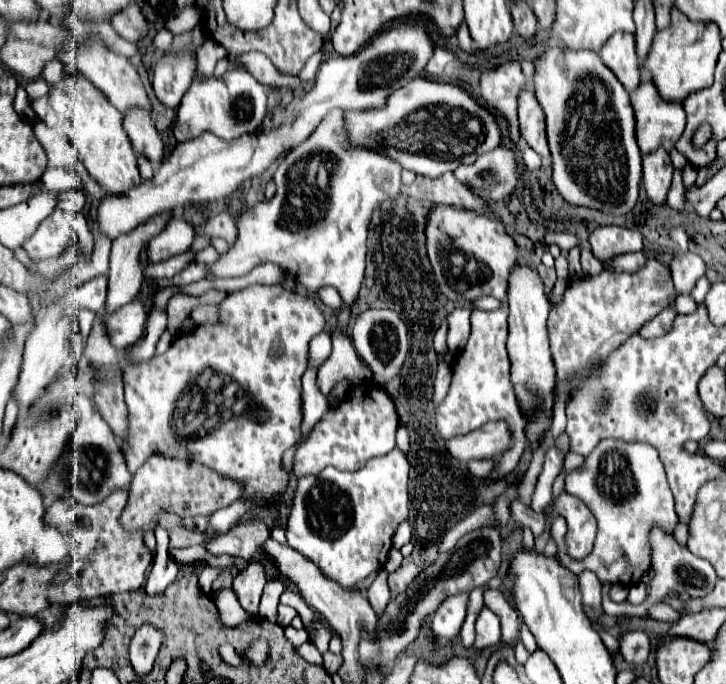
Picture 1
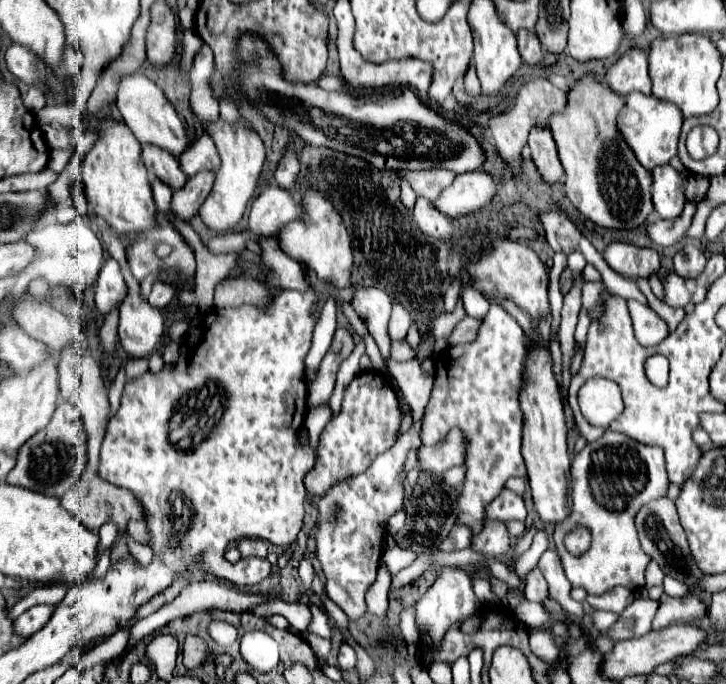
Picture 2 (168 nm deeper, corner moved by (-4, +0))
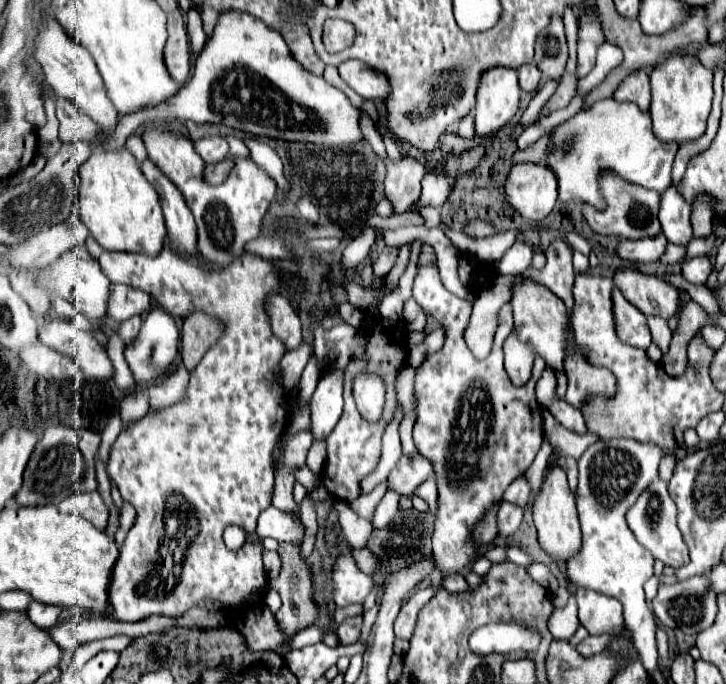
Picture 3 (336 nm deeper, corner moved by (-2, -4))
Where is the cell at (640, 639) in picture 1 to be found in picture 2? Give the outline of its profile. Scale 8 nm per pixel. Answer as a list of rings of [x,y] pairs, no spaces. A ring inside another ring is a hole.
[[[663,594],[661,606],[653,620],[653,630],[661,630],[665,626],[681,624],[681,622],[695,622],[703,614],[705,614],[705,604],[701,602],[699,596],[687,594],[683,598],[671,598]]]

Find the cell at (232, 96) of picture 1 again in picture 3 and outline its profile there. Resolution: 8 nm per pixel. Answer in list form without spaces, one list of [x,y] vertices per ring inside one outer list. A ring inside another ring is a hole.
[[[161,128],[145,132],[143,140],[149,152],[149,160],[155,162],[155,166],[179,188],[189,210],[195,216],[197,248],[201,258],[215,266],[227,266],[235,258],[243,256],[245,244],[255,240],[261,232],[261,220],[275,196],[275,182],[253,160],[235,158],[235,168],[229,178],[221,186],[211,188],[211,184],[203,180],[205,164],[195,152],[191,140]]]

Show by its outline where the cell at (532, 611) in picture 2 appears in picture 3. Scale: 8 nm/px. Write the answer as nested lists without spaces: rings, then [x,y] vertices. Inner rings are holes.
[[[571,596],[565,608],[557,608],[551,618],[549,618],[549,632],[553,634],[553,638],[561,638],[561,640],[569,640],[575,630],[579,628],[579,618],[577,618],[577,602]]]

